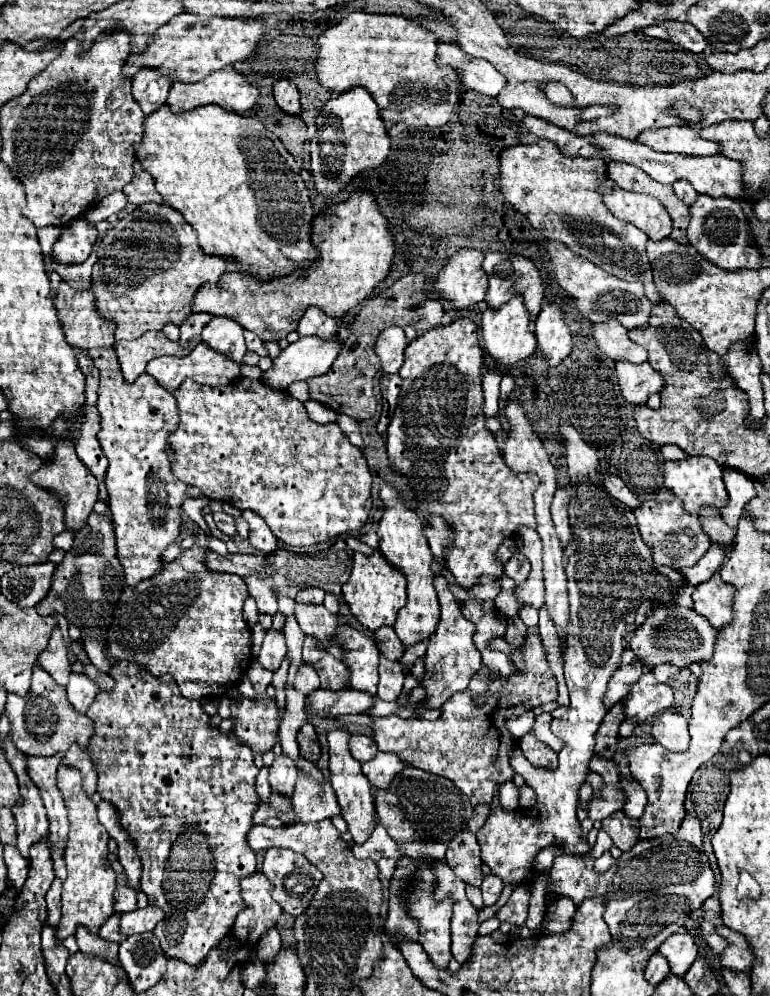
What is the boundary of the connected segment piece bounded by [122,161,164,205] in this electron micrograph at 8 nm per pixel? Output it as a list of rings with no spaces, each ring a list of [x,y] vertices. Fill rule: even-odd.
[[[140,161],[134,163],[134,179],[122,189],[128,203],[132,205],[144,205],[144,203],[164,203],[160,193],[154,187],[152,175],[140,165]]]

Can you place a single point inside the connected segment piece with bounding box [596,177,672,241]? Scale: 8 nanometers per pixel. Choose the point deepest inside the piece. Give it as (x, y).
(645, 212)

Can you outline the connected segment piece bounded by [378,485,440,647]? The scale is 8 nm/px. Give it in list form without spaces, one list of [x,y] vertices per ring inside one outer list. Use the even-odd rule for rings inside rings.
[[[384,485],[380,491],[380,497],[386,505],[386,511],[378,525],[378,533],[382,535],[378,551],[384,555],[384,559],[388,559],[388,563],[392,567],[396,567],[398,571],[402,571],[406,575],[408,603],[400,609],[394,631],[396,631],[398,639],[402,641],[402,645],[410,647],[424,639],[430,639],[430,635],[436,631],[436,621],[440,617],[440,607],[438,607],[436,591],[432,585],[434,575],[430,571],[434,557],[432,557],[432,551],[424,537],[424,531],[426,531],[424,521],[418,517],[418,513],[412,507],[404,505],[404,501],[398,497],[398,491],[392,485]]]

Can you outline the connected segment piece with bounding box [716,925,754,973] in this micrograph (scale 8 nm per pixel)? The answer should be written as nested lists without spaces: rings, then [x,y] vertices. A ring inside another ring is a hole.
[[[718,925],[716,933],[722,935],[728,941],[728,947],[720,955],[722,967],[748,973],[750,967],[752,967],[754,957],[752,957],[752,951],[750,951],[750,945],[748,945],[746,937],[736,933],[736,931],[732,931],[732,929],[728,929],[726,925]]]

